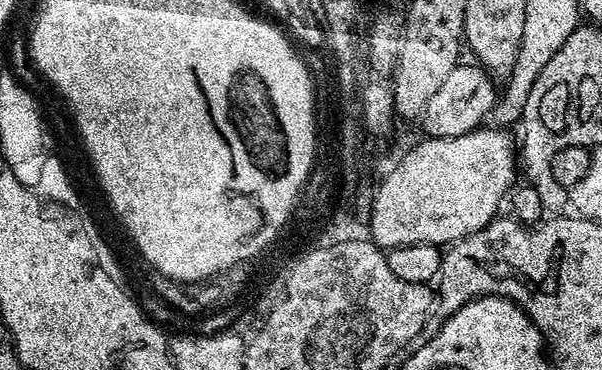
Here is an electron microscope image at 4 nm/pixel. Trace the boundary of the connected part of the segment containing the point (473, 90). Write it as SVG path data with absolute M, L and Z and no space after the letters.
M458 63L457 68L451 70L451 74L447 74L447 79L440 84L439 90L435 90L431 102L427 102L423 113L426 137L434 140L459 138L463 134L474 132L476 128L482 127L492 113L493 105L499 99L498 89L493 89L494 77L476 63L465 63Z

